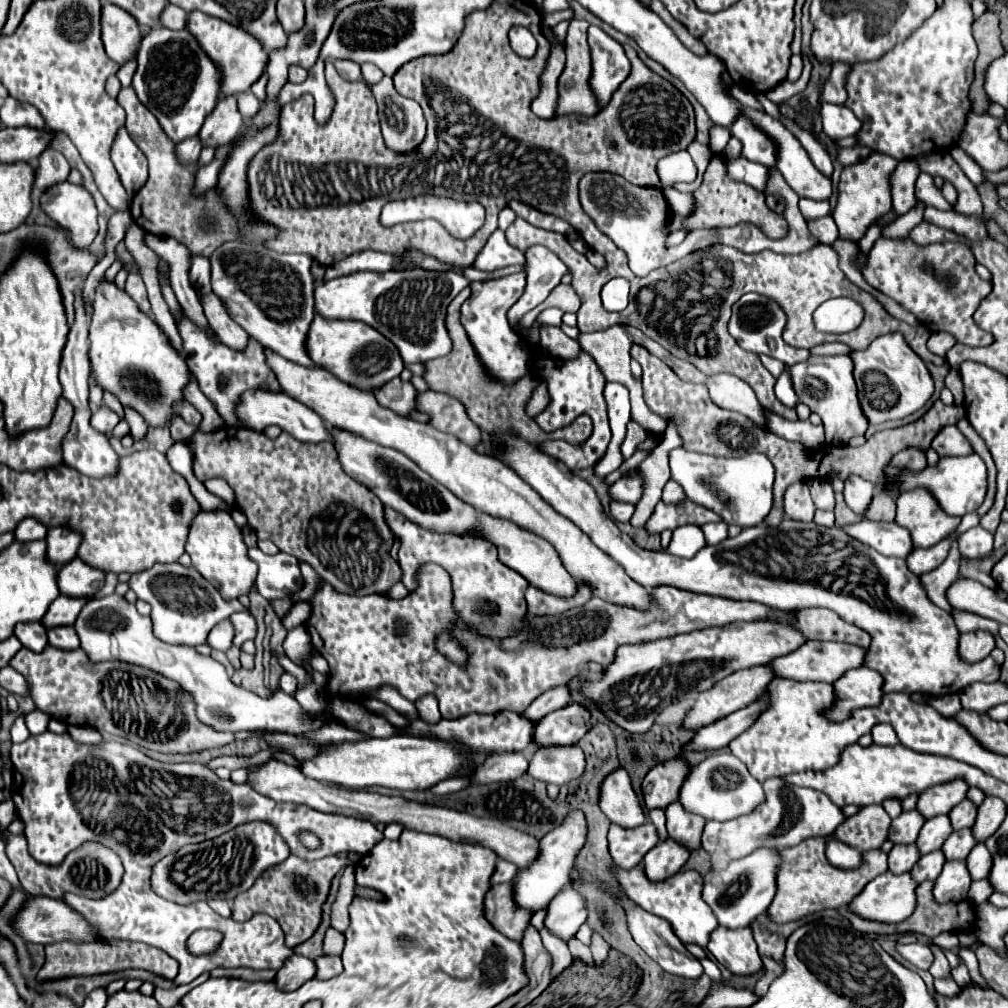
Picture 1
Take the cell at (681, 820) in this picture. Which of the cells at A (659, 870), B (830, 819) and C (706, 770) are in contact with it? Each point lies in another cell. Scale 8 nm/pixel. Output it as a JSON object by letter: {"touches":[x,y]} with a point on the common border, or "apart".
{"A":{"touches":[679,842]},"B":{"touches":[702,833]},"C":{"touches":[691,811]}}

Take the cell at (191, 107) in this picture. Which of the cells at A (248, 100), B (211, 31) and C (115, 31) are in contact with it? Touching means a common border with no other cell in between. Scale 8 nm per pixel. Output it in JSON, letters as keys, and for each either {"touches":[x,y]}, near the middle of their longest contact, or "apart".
{"A":"apart","B":{"touches":[208,57]},"C":{"touches":[138,46]}}

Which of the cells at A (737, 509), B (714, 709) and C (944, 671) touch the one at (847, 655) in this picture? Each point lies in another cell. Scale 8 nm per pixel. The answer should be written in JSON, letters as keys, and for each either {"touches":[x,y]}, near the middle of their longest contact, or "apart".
{"A":"apart","B":{"touches":[772,669]},"C":{"touches":[866,656]}}

